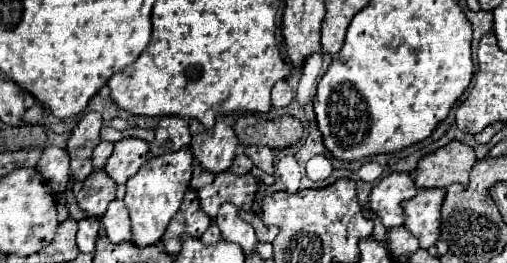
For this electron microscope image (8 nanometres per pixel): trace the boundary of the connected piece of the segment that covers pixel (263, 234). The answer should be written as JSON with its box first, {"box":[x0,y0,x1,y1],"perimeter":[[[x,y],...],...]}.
{"box":[251,217,277,243],"perimeter":[[[255,217],[255,219],[251,221],[251,225],[255,227],[257,239],[259,239],[259,241],[263,241],[263,243],[271,243],[271,241],[275,239],[275,235],[277,235],[277,227],[265,227],[265,225],[263,225],[263,221],[261,221],[259,217]]]}

